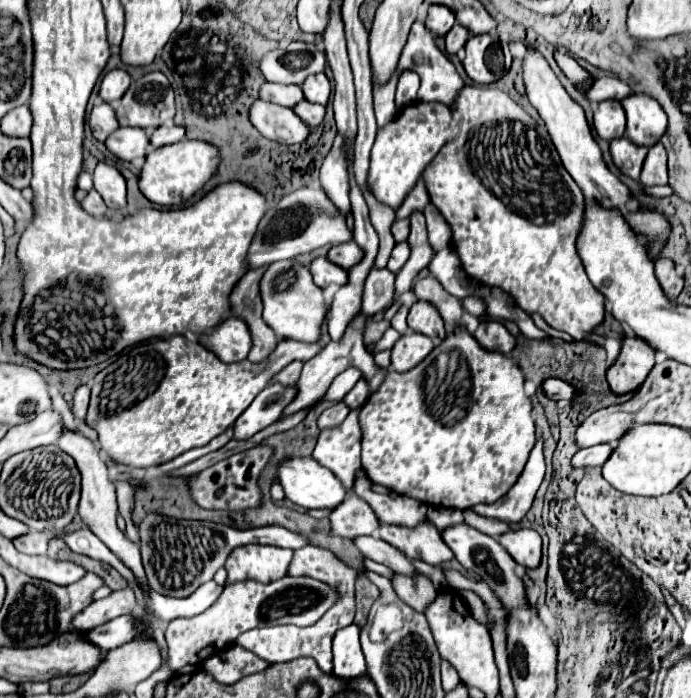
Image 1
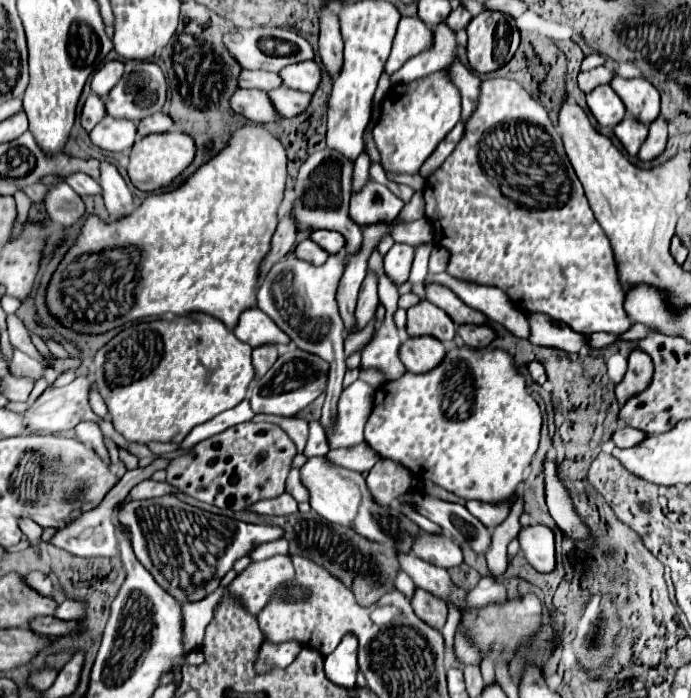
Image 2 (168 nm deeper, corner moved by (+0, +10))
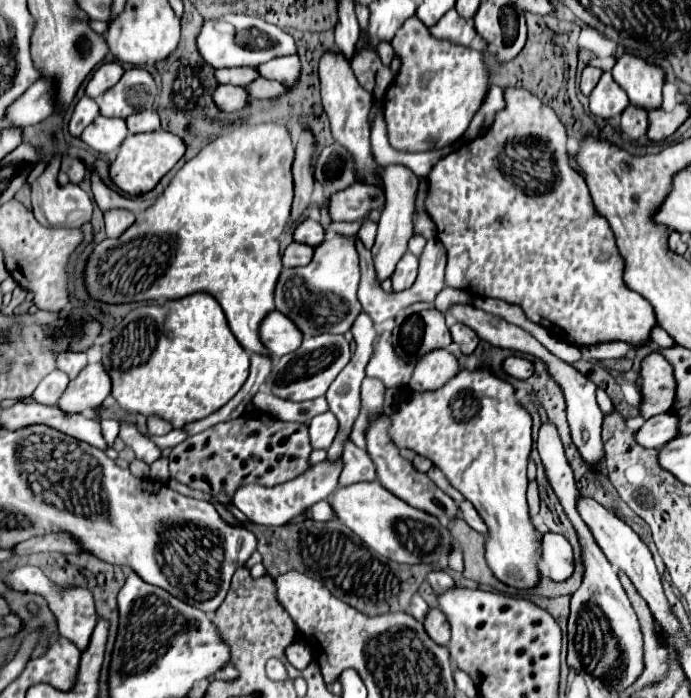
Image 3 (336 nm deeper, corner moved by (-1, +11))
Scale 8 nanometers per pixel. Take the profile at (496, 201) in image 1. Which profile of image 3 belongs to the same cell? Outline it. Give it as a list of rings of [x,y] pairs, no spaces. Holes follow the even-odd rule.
[[[523,87],[505,89],[505,101],[507,101],[507,107],[497,113],[493,127],[483,137],[479,137],[479,139],[467,143],[463,149],[457,149],[451,155],[439,159],[437,165],[431,169],[431,173],[427,175],[429,185],[431,185],[431,191],[427,197],[427,211],[437,225],[439,241],[445,245],[447,257],[449,257],[447,271],[445,271],[447,285],[453,289],[463,289],[463,291],[477,295],[477,297],[491,297],[491,299],[501,299],[501,301],[511,303],[511,305],[519,305],[529,321],[547,327],[549,331],[559,335],[563,341],[567,341],[575,347],[599,345],[599,343],[611,343],[611,341],[625,341],[633,347],[647,345],[647,341],[651,341],[653,327],[659,325],[655,321],[653,305],[645,297],[641,297],[639,293],[627,289],[627,285],[623,281],[623,257],[615,245],[615,235],[613,235],[609,223],[595,209],[585,179],[579,173],[575,173],[567,163],[567,133],[565,133],[563,123],[559,121],[559,117],[555,115],[555,111],[551,107],[543,105],[535,95],[531,95]],[[521,145],[525,149],[523,155],[519,155]]]

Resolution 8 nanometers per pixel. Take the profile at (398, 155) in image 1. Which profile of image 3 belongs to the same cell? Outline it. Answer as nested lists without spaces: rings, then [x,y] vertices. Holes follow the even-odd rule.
[[[415,15],[399,27],[391,45],[401,61],[399,73],[383,101],[391,145],[415,153],[455,143],[467,131],[475,109],[483,105],[483,97],[491,87],[491,71],[483,61],[483,53],[435,39]]]

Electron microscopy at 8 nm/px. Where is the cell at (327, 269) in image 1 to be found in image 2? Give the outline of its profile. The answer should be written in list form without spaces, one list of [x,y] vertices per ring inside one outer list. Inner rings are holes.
[[[304,240],[304,242],[300,242],[296,246],[296,256],[306,260],[306,262],[310,262],[310,264],[314,264],[314,266],[322,266],[322,262],[326,262],[326,258],[330,254],[326,254],[326,250],[322,250],[316,242]]]

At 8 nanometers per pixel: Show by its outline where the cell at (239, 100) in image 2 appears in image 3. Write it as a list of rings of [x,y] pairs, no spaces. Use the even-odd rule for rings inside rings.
[[[219,85],[219,87],[215,87],[215,93],[213,93],[215,105],[225,113],[243,109],[247,105],[247,97],[249,97],[247,91],[243,87],[235,87],[235,85]]]

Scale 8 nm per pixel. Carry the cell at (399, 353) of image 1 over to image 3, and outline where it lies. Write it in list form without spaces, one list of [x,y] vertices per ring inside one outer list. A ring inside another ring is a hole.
[[[439,349],[439,351],[427,353],[415,365],[413,377],[409,381],[409,389],[435,391],[435,389],[443,387],[447,381],[451,381],[451,377],[455,377],[455,373],[459,373],[459,363],[449,351]]]

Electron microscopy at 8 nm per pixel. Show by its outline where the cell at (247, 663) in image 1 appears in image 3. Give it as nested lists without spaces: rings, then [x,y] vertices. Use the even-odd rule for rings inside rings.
[[[295,641],[295,645],[289,645],[287,647],[287,659],[289,663],[295,667],[295,669],[305,669],[313,657],[311,657],[311,651],[307,649],[307,645],[303,641]]]

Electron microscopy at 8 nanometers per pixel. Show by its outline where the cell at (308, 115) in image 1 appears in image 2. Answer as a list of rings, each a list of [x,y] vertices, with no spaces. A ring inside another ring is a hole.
[[[286,86],[276,88],[276,90],[270,90],[268,96],[274,102],[274,108],[278,110],[278,114],[284,116],[284,118],[302,114],[308,108],[310,100],[312,100],[312,94],[298,92],[298,90],[290,90]]]

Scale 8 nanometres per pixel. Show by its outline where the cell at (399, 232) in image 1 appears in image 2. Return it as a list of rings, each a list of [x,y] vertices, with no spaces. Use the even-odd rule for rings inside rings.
[[[370,180],[350,200],[350,216],[360,226],[370,222],[390,222],[400,214],[402,208],[404,202],[396,198],[386,186],[374,180]]]

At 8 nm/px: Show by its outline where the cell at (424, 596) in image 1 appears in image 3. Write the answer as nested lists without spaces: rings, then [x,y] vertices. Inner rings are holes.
[[[431,609],[425,617],[425,631],[427,635],[431,635],[431,639],[437,645],[447,645],[449,637],[451,637],[451,629],[449,629],[449,621],[447,617],[439,611],[439,609]]]

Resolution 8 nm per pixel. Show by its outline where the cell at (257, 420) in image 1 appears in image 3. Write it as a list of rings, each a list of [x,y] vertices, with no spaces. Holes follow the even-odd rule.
[[[319,333],[315,337],[303,339],[303,345],[295,353],[275,359],[267,381],[261,385],[261,391],[291,401],[307,401],[321,397],[327,393],[329,385],[335,381],[339,371],[349,363],[349,359],[351,359],[351,349],[349,349],[349,341],[343,335]]]

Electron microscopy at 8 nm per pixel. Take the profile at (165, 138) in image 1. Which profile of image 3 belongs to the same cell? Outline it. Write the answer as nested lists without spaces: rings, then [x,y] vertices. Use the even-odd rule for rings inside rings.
[[[139,111],[125,119],[129,133],[147,133],[147,131],[159,131],[159,115],[155,111]]]

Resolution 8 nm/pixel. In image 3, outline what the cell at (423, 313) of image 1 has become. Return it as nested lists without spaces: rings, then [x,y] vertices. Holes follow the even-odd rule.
[[[427,309],[407,317],[399,331],[399,345],[411,365],[435,349],[445,349],[449,343],[451,335],[445,315],[437,309]]]

